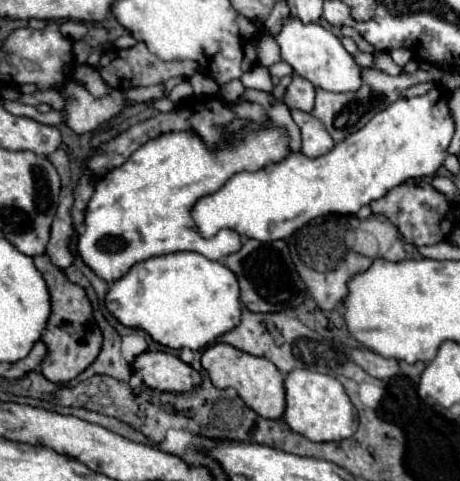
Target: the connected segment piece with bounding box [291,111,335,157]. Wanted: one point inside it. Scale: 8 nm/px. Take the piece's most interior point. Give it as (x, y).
(315, 140)

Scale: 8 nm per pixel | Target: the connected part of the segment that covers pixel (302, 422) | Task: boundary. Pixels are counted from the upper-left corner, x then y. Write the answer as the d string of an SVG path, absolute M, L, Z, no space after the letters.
M293 369L285 377L285 399L287 407L283 421L309 441L339 441L351 437L357 431L357 411L349 401L343 385L331 375Z

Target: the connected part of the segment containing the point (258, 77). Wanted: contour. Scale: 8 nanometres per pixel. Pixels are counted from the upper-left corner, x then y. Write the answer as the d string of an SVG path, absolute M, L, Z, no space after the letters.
M255 65L253 69L245 71L241 77L245 87L253 87L253 89L261 89L261 91L271 91L269 89L269 69L265 65Z

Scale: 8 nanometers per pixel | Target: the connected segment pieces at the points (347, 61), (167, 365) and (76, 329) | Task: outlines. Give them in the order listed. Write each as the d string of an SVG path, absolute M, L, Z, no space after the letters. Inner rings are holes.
M289 15L283 19L281 31L275 35L275 41L281 49L281 59L289 63L297 75L311 81L315 87L325 91L355 91L361 85L359 65L353 57L345 51L339 37L333 35L329 29L321 27L319 23L303 23L301 19Z
M145 351L141 355L135 357L133 361L133 373L141 375L143 383L155 391L173 391L173 393L187 393L193 391L195 387L201 385L201 375L189 367L187 363L183 363L179 357L163 353L163 351Z
M37 255L33 257L33 261L39 273L43 275L51 295L51 315L41 335L41 341L47 345L47 357L41 363L41 375L53 383L67 383L75 379L81 371L85 371L91 365L91 361L95 361L103 337L91 315L91 305L85 297L85 291L79 285L67 281L63 271L55 269L55 265L47 261L47 255ZM65 351L67 351L67 359L65 359Z

